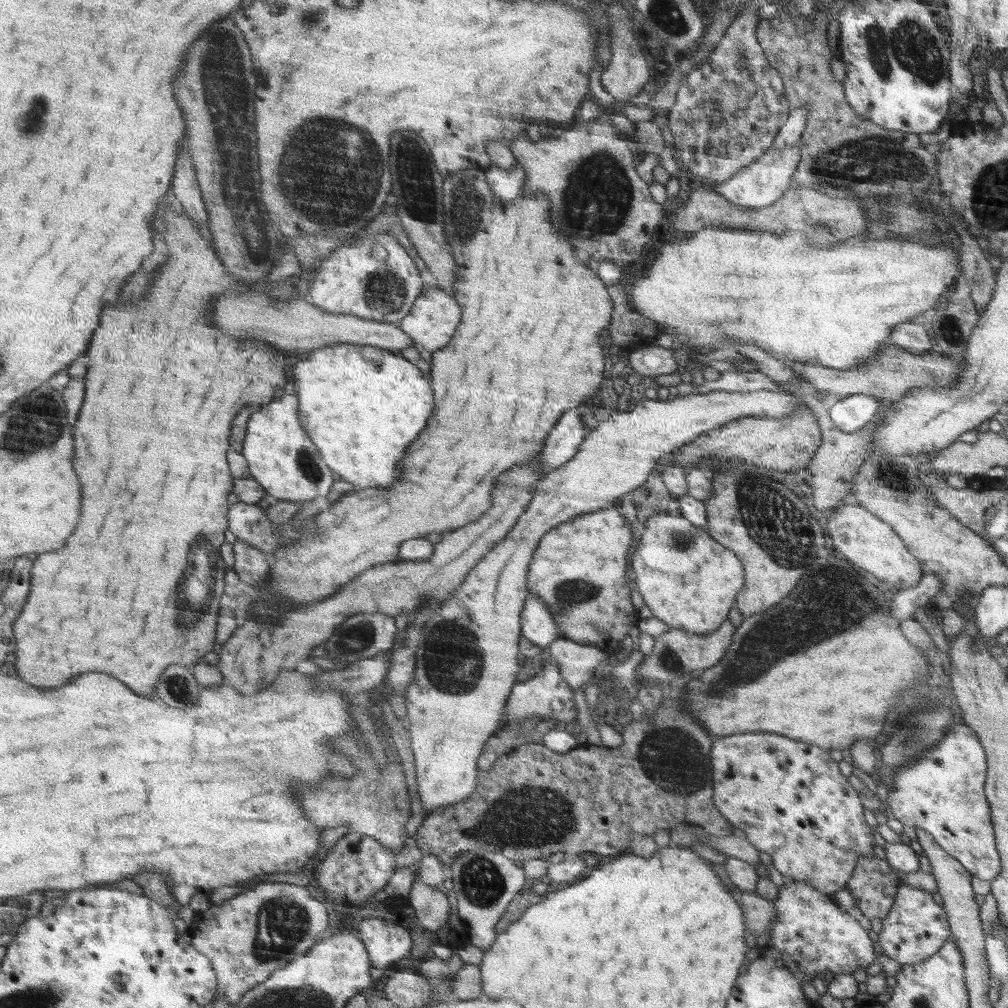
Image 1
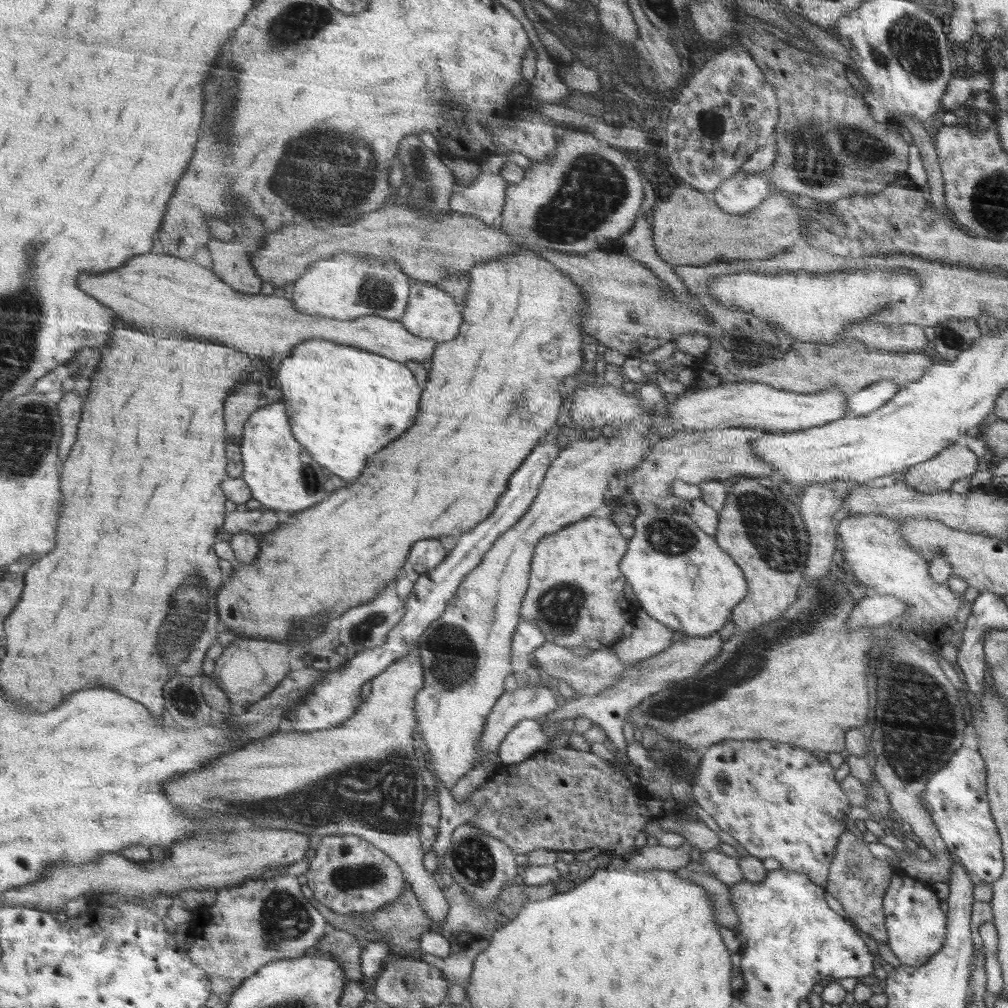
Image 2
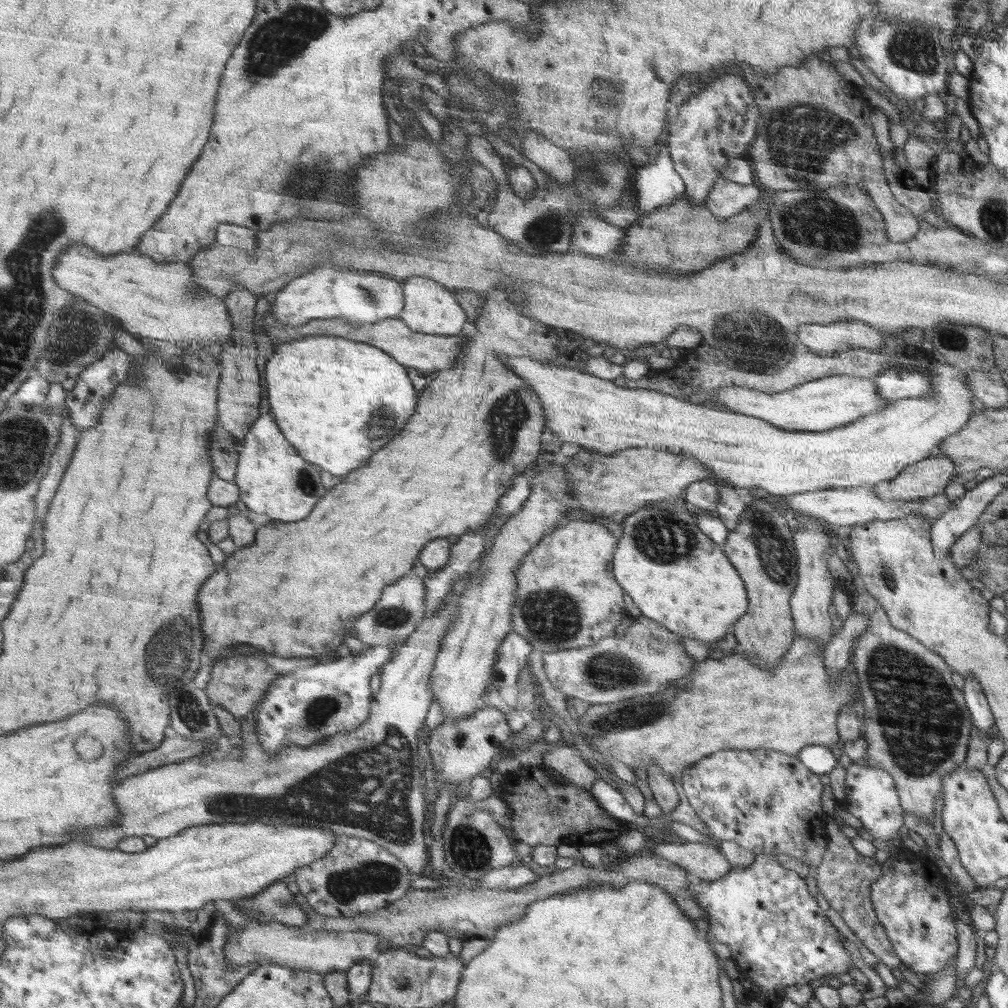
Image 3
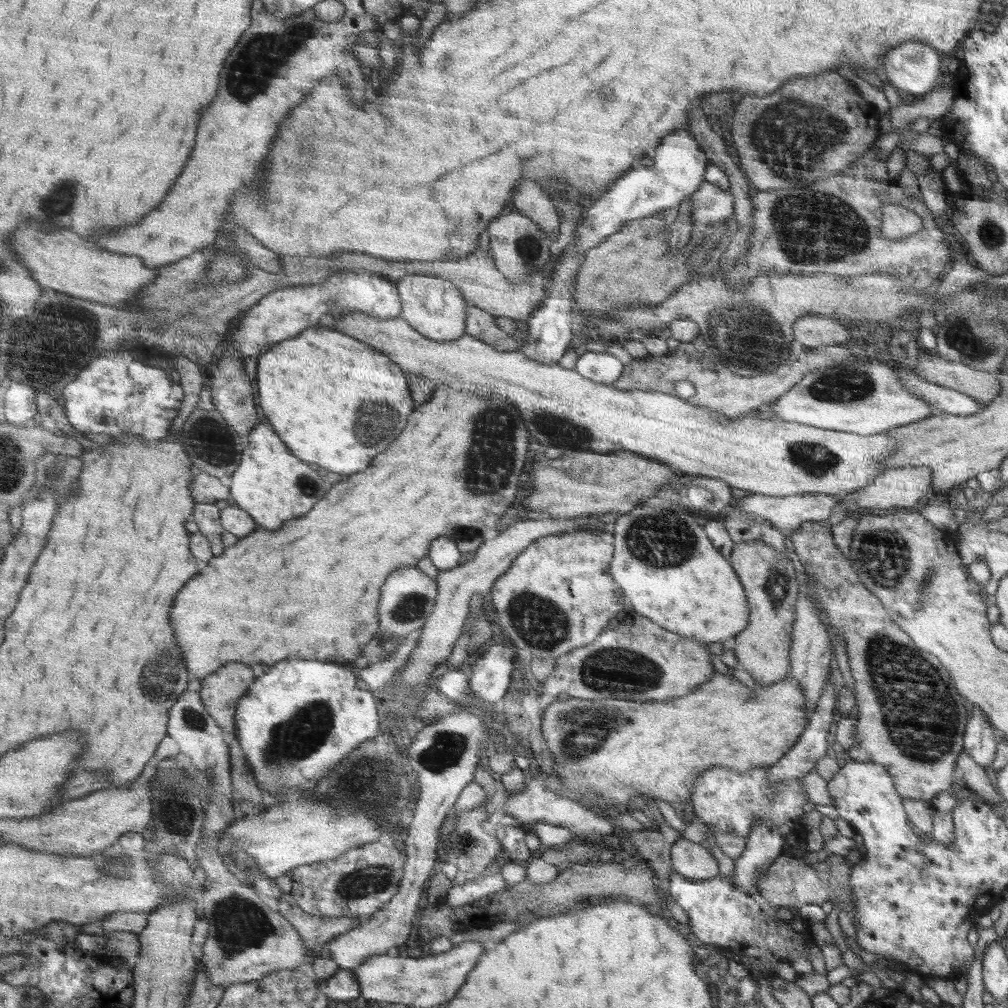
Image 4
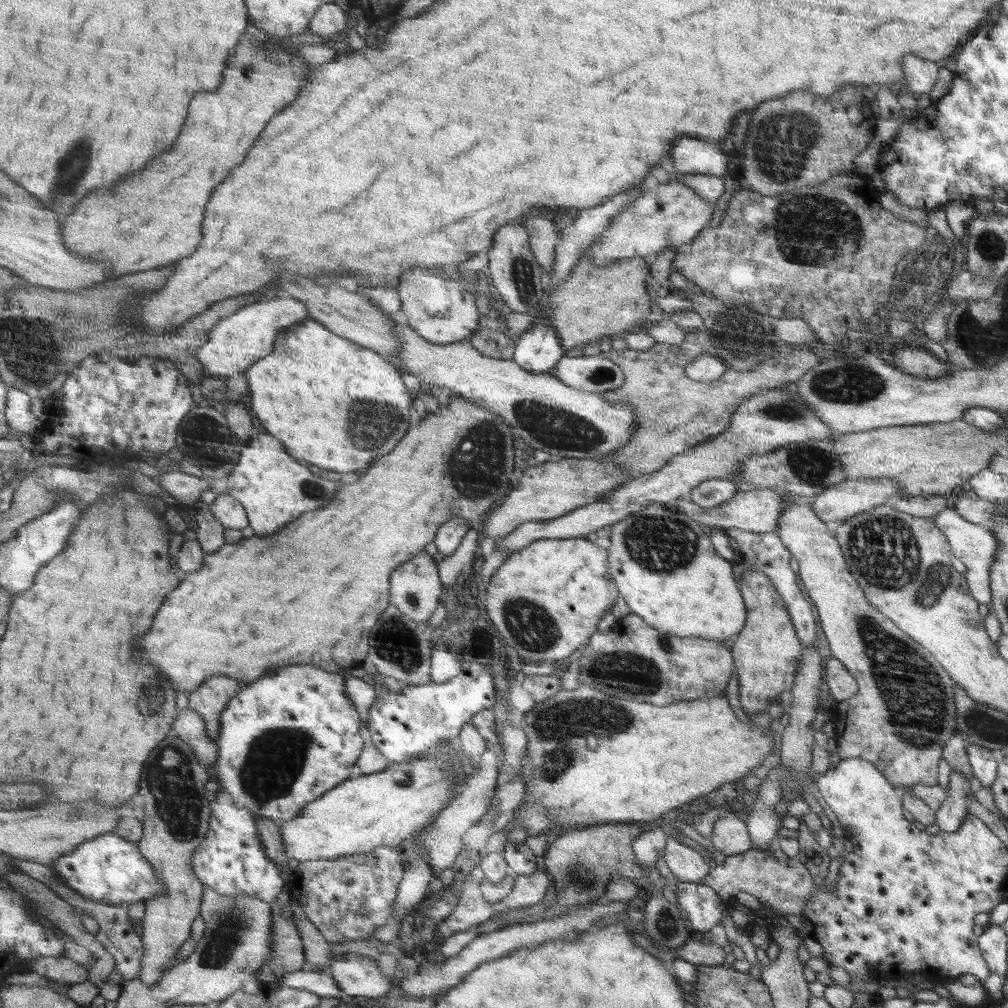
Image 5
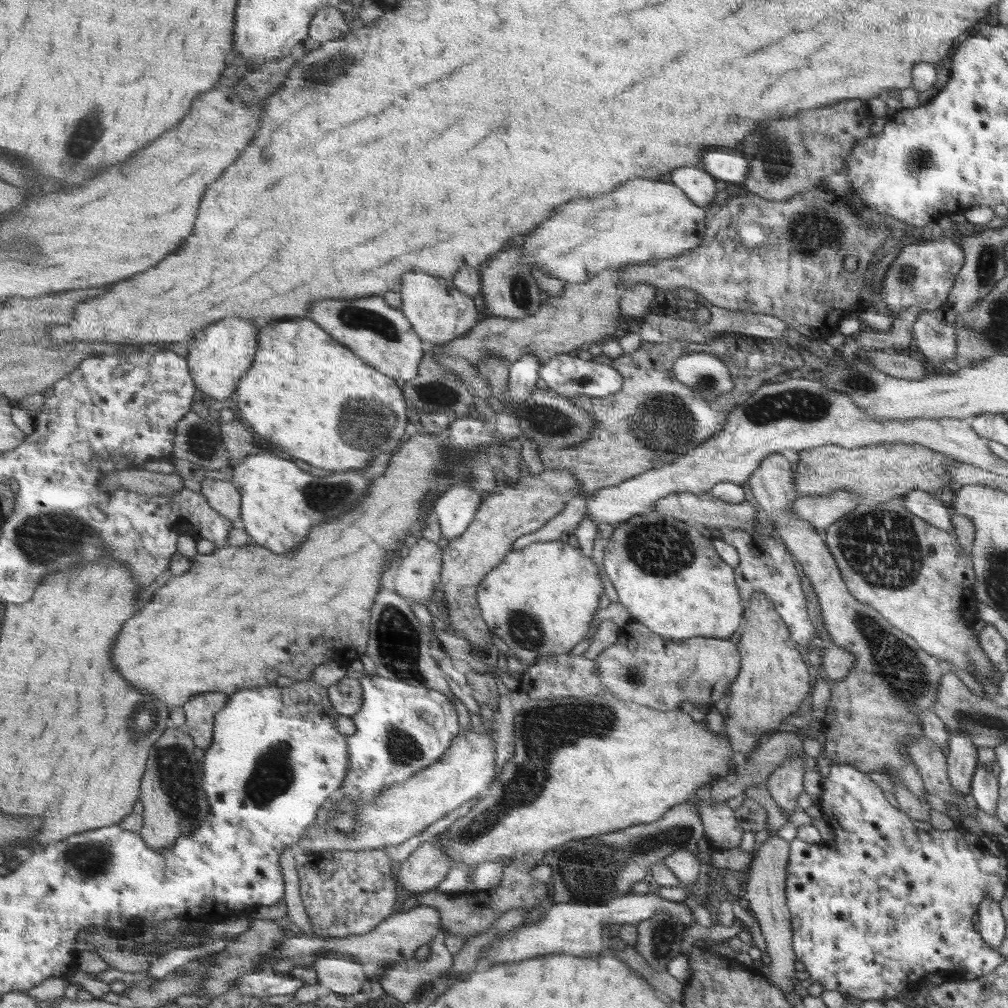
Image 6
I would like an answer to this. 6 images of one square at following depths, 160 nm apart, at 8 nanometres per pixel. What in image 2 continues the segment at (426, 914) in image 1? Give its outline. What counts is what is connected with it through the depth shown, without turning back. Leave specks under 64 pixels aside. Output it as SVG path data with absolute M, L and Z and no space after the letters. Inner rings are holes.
M419 650L411 651L407 656L386 668L382 675L374 677L371 693L366 697L362 708L354 717L330 730L311 730L310 732L277 731L271 736L248 743L240 752L224 754L214 764L204 770L190 772L168 784L168 796L180 806L188 816L202 818L212 812L228 816L244 816L248 822L260 829L280 829L302 833L306 837L327 837L330 835L361 836L370 844L377 846L398 861L405 879L434 924L446 922L449 904L443 890L438 888L434 876L422 866L422 846L418 840L418 822L422 804L429 788L422 783L422 773L414 754L412 734L419 726L417 712L414 712L414 700L425 685L425 672Z

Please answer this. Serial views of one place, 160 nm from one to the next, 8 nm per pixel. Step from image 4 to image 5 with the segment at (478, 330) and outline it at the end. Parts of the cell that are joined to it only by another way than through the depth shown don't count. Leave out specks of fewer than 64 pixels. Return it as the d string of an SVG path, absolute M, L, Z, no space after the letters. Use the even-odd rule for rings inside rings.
M481 329L470 336L471 344L478 352L498 360L510 360L515 351L515 341L506 333L492 329Z

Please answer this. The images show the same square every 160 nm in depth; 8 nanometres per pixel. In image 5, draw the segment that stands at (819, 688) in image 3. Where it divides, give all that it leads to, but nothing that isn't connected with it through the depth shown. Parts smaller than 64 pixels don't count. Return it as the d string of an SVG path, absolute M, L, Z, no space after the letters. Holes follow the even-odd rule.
M579 685L574 690L561 689L558 694L547 699L530 712L526 712L522 721L530 760L529 764L522 760L522 774L518 780L526 780L526 794L524 802L517 808L513 818L515 825L525 826L528 837L540 836L543 832L557 828L557 826L562 828L564 832L571 832L580 828L604 825L608 822L662 822L662 816L669 815L679 806L698 799L726 783L736 782L745 776L751 776L752 768L762 765L763 760L774 752L774 741L768 739L768 735L763 731L766 727L759 726L755 722L754 725L748 725L748 723L738 721L725 693L716 698L704 697L658 707L649 703L631 703L625 698L616 698L589 686Z

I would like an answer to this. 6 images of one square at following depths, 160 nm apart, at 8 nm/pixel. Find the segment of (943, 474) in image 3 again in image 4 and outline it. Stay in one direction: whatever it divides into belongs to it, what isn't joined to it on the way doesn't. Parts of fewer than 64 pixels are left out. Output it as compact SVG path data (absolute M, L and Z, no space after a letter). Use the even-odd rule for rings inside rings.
M906 466L896 469L887 469L880 476L872 479L865 487L858 488L849 494L841 496L839 502L842 510L869 509L913 509L919 498L932 491L933 472L929 466Z

